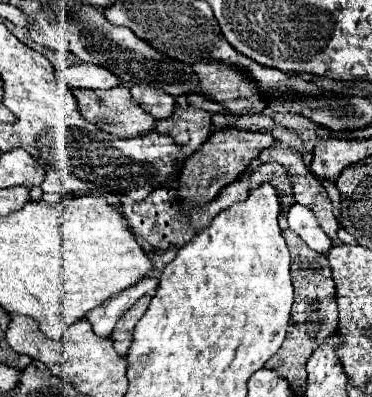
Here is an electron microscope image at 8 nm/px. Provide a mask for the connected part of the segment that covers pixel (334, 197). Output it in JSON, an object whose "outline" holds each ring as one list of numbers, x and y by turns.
{"outline":[[323,180,323,186,325,186,325,190,329,192,329,198,331,198,333,208,335,208,335,216,337,216,337,220,339,220,339,214,341,214,341,196,339,196,339,190,337,190,337,186,331,184,329,180]]}

